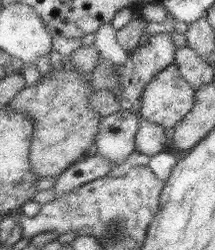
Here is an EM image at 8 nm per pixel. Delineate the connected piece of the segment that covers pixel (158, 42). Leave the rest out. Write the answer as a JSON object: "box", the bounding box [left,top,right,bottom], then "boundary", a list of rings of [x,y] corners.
{"box":[112,32,176,110],"boundary":[[[170,32],[158,33],[156,35],[147,36],[145,42],[129,53],[127,62],[118,66],[118,72],[122,75],[120,79],[120,87],[112,89],[121,110],[139,110],[142,107],[142,95],[145,85],[158,73],[161,69],[167,68],[168,65],[175,63],[176,45],[172,40]]]}

